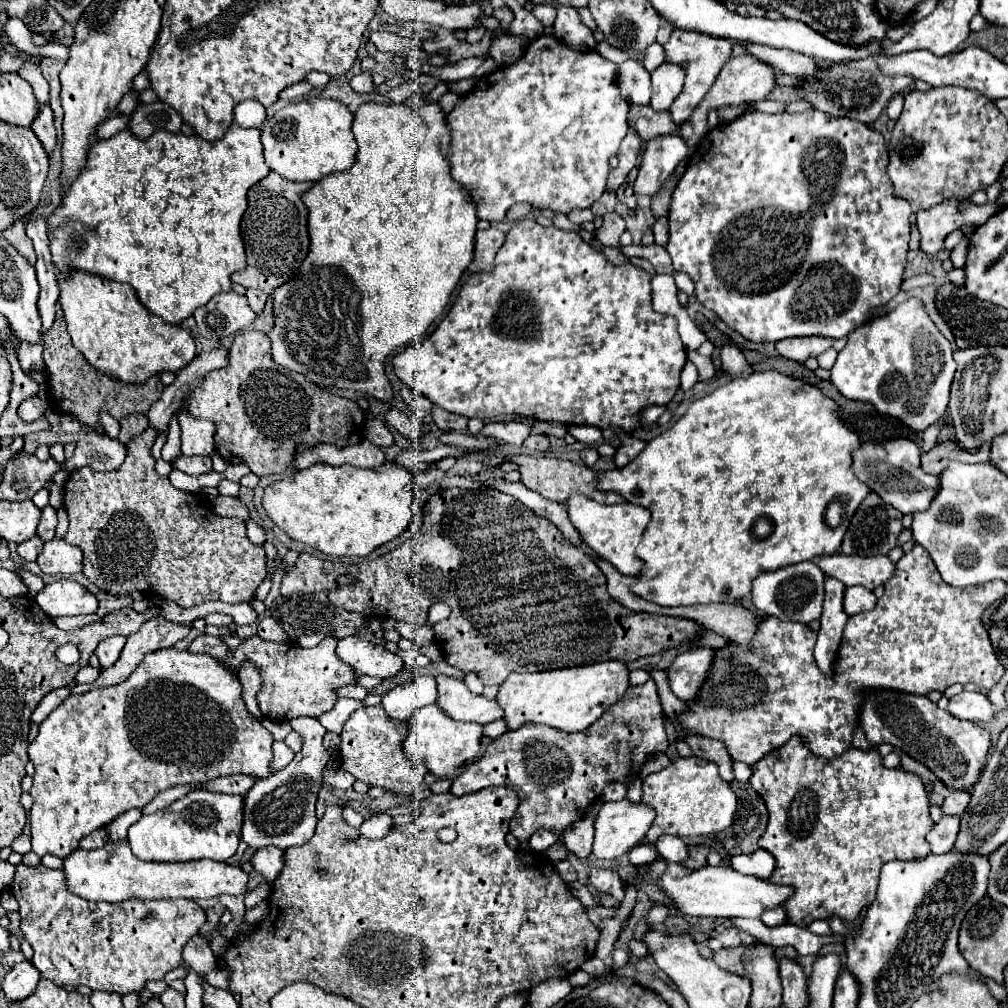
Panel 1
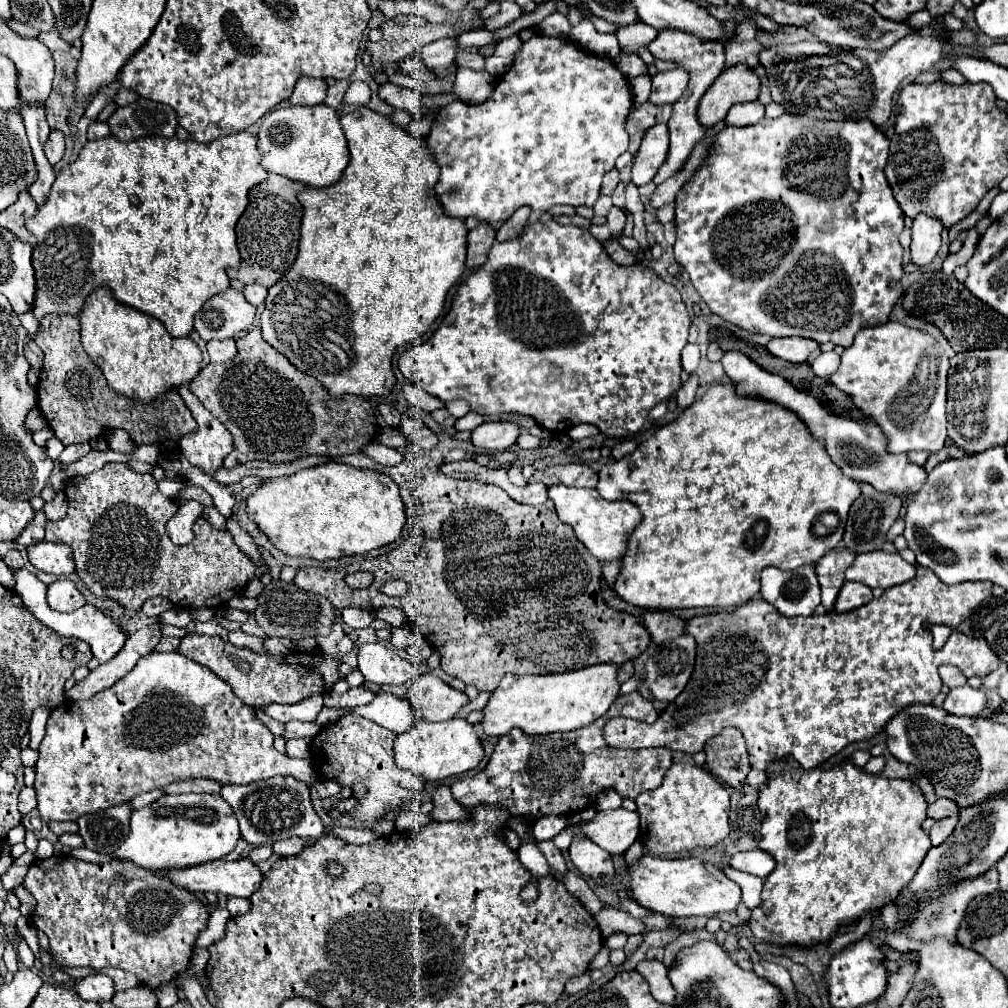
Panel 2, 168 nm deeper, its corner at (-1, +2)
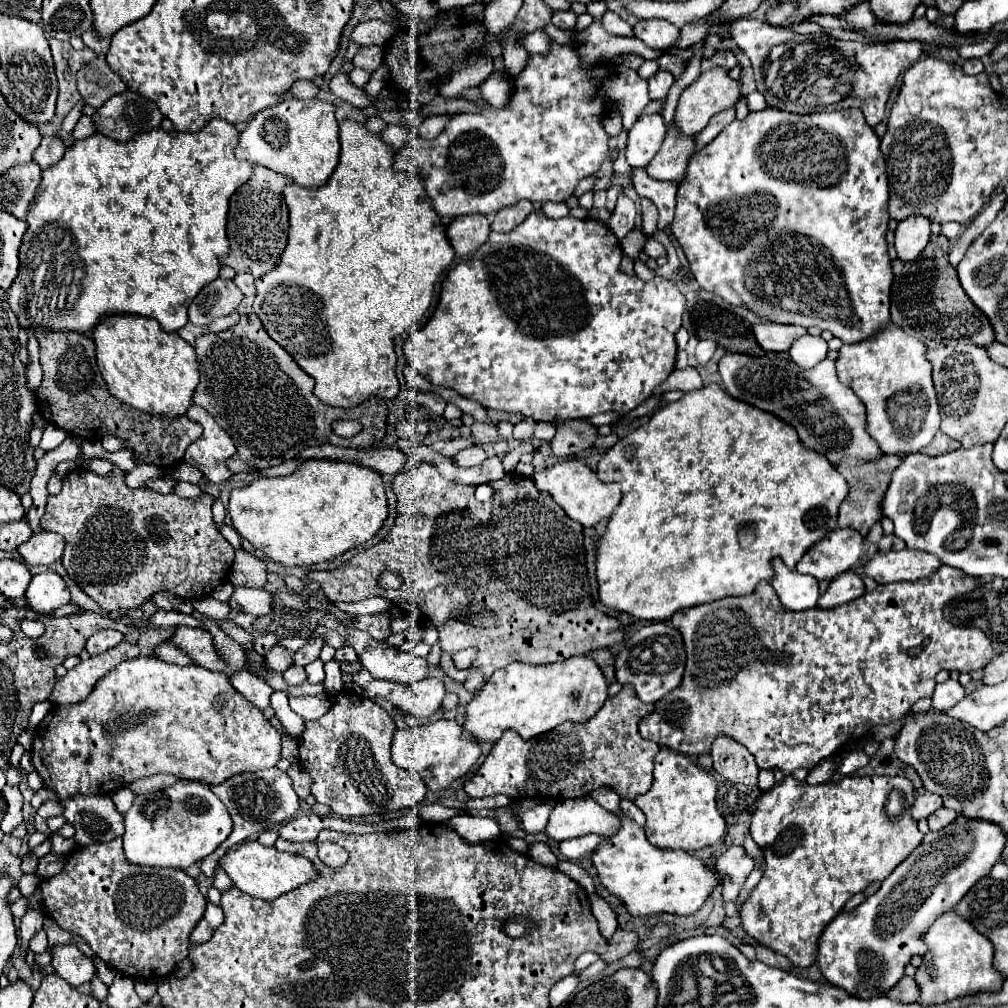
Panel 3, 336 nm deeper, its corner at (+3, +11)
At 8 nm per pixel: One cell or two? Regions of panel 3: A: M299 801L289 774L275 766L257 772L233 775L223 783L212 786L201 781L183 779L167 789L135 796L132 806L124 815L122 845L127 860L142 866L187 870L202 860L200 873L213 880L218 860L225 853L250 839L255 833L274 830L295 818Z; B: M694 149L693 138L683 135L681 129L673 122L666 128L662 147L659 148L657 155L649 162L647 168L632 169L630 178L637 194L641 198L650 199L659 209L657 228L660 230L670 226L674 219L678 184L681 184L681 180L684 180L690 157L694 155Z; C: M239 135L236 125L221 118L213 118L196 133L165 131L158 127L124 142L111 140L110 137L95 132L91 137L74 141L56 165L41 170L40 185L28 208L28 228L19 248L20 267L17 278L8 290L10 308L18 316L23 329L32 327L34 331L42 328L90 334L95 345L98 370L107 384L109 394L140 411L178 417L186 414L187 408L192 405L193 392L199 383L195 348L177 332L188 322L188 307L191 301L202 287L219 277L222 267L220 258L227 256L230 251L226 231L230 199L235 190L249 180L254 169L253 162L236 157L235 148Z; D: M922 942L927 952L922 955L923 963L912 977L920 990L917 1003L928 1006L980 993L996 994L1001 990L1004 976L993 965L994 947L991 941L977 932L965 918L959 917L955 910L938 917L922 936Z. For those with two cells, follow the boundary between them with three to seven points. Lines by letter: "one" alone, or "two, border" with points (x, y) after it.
A: two, border (210, 786), (210, 790), (224, 805), (231, 818), (231, 829), (213, 852), (201, 859)
B: two, border (646, 168), (645, 171), (654, 179), (666, 180), (677, 184)
C: two, border (176, 332), (166, 331), (149, 316), (115, 312), (105, 314), (92, 327), (90, 333)
D: one

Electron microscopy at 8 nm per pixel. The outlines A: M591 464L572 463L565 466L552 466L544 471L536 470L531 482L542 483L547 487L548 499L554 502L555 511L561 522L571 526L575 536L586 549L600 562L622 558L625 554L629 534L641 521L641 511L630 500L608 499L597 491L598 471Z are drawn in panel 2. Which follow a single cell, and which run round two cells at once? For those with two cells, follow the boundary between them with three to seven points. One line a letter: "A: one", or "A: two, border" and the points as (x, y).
A: two, border (547, 487), (554, 483), (563, 483), (569, 486), (595, 487)

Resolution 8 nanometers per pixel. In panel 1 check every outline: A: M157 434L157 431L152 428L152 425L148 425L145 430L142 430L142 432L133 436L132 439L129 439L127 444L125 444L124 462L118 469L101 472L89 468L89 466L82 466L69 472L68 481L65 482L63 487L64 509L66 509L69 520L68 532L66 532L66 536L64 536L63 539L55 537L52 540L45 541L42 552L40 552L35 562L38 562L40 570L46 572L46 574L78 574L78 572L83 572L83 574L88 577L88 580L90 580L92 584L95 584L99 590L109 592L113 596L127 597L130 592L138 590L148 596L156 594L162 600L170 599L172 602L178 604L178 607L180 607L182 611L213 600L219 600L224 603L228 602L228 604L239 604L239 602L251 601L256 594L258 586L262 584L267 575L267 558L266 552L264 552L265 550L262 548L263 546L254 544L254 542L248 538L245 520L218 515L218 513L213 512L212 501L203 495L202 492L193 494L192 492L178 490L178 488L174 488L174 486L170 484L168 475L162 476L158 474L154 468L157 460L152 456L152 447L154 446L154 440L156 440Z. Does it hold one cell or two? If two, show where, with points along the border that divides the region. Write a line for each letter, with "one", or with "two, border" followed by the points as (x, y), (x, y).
A: two, border (62, 539), (75, 545), (81, 551), (84, 571)

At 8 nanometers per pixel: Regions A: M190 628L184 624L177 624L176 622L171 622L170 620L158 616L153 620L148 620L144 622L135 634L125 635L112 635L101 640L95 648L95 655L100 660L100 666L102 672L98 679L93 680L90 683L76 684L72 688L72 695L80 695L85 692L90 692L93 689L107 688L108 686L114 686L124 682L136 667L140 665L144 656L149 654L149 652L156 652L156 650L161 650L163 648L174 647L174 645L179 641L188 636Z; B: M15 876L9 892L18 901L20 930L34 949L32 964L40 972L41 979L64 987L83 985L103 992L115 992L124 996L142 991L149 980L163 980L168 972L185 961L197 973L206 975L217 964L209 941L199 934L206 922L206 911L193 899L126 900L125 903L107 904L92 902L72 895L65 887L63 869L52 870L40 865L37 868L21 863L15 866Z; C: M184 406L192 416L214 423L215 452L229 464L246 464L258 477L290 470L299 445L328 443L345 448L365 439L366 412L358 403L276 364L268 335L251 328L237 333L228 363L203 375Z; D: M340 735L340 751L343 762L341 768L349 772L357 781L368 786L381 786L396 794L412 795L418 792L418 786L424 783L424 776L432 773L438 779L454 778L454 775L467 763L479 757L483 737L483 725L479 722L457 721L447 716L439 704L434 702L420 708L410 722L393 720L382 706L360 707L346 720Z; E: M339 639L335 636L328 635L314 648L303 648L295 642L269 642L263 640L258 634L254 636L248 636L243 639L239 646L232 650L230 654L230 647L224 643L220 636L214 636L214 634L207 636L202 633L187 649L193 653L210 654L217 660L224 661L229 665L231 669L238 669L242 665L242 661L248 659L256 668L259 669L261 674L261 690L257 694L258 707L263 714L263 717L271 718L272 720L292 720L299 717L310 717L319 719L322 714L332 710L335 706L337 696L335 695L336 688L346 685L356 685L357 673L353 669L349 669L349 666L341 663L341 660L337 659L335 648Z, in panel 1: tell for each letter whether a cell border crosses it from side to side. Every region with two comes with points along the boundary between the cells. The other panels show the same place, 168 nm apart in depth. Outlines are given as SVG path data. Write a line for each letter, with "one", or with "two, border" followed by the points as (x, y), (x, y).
A: two, border (126, 636), (125, 644), (116, 662), (102, 669)
B: two, border (198, 933), (195, 933), (183, 946), (183, 960)
C: one
D: two, border (408, 722), (407, 733), (402, 743), (403, 751), (412, 760), (422, 762), (428, 772)
E: one

